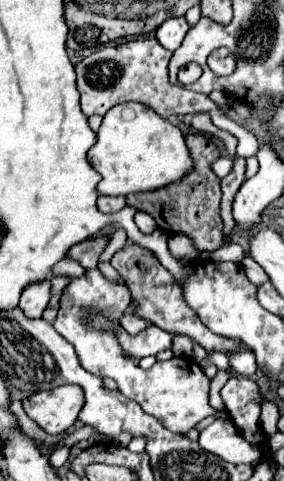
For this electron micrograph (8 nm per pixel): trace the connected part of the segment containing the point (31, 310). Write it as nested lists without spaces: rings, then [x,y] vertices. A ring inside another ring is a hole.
[[[50,280],[44,282],[36,282],[32,286],[28,286],[22,292],[20,298],[20,310],[28,316],[28,318],[40,318],[42,312],[46,310],[50,300]]]

